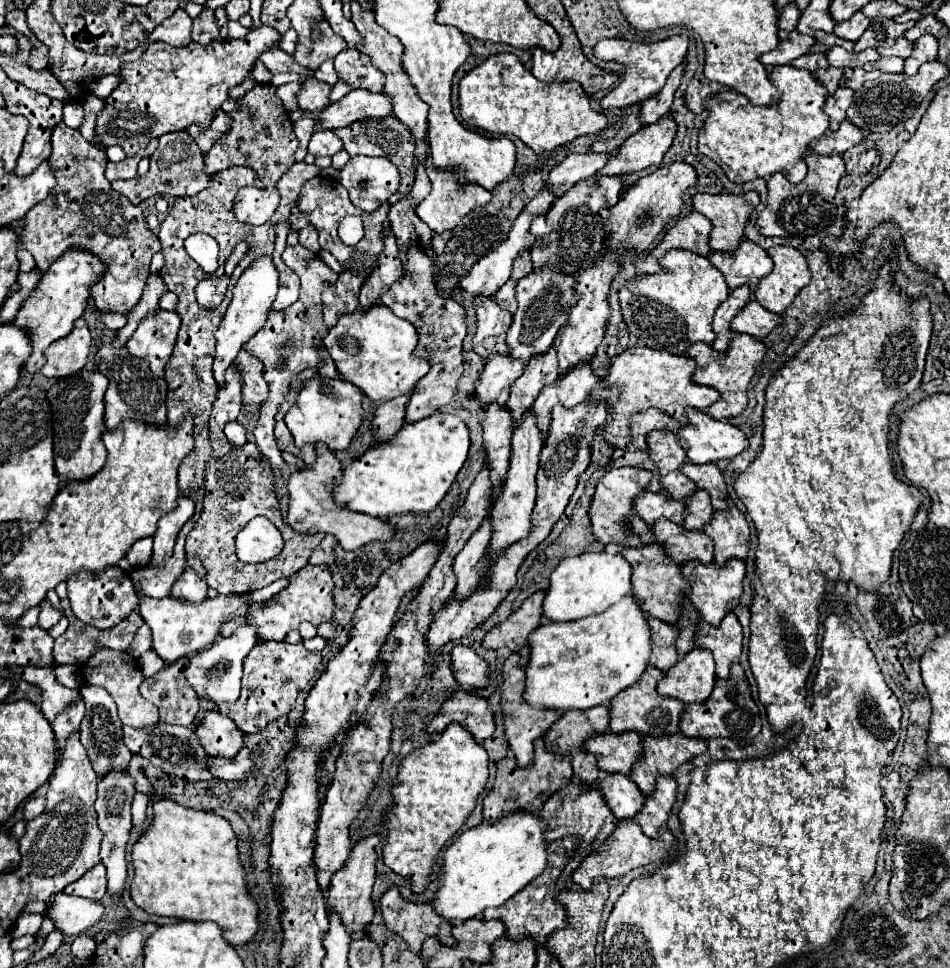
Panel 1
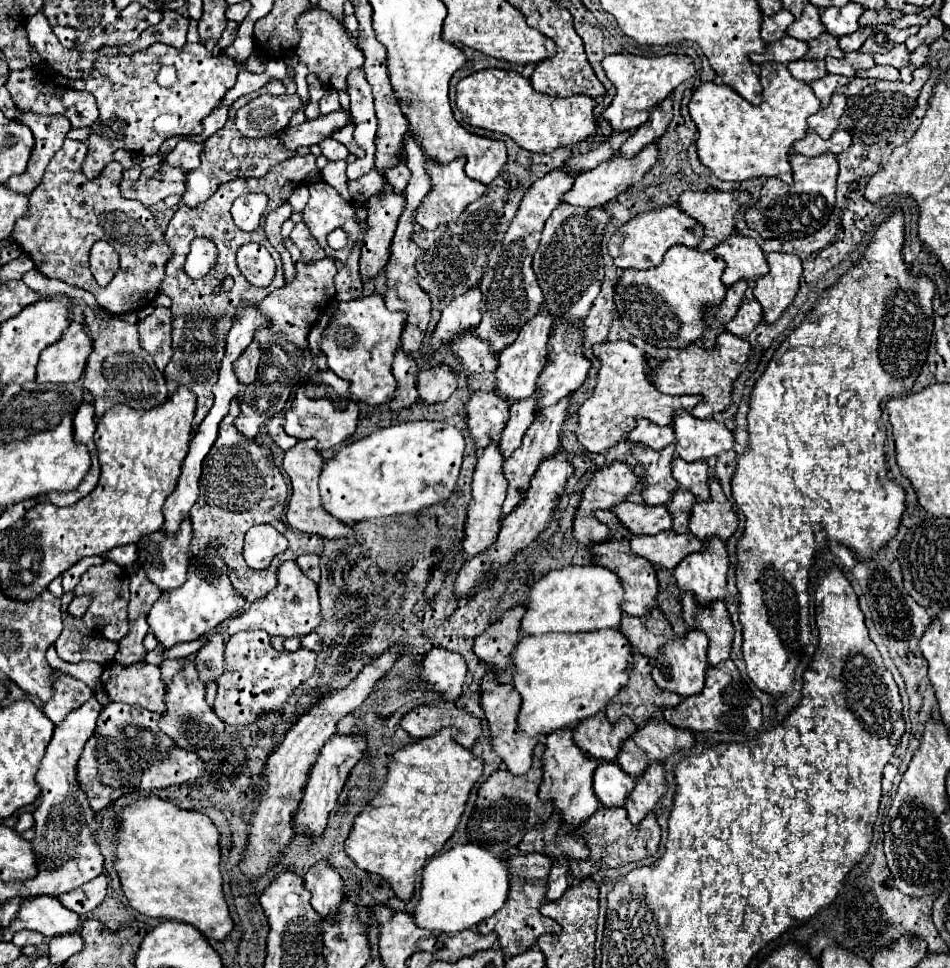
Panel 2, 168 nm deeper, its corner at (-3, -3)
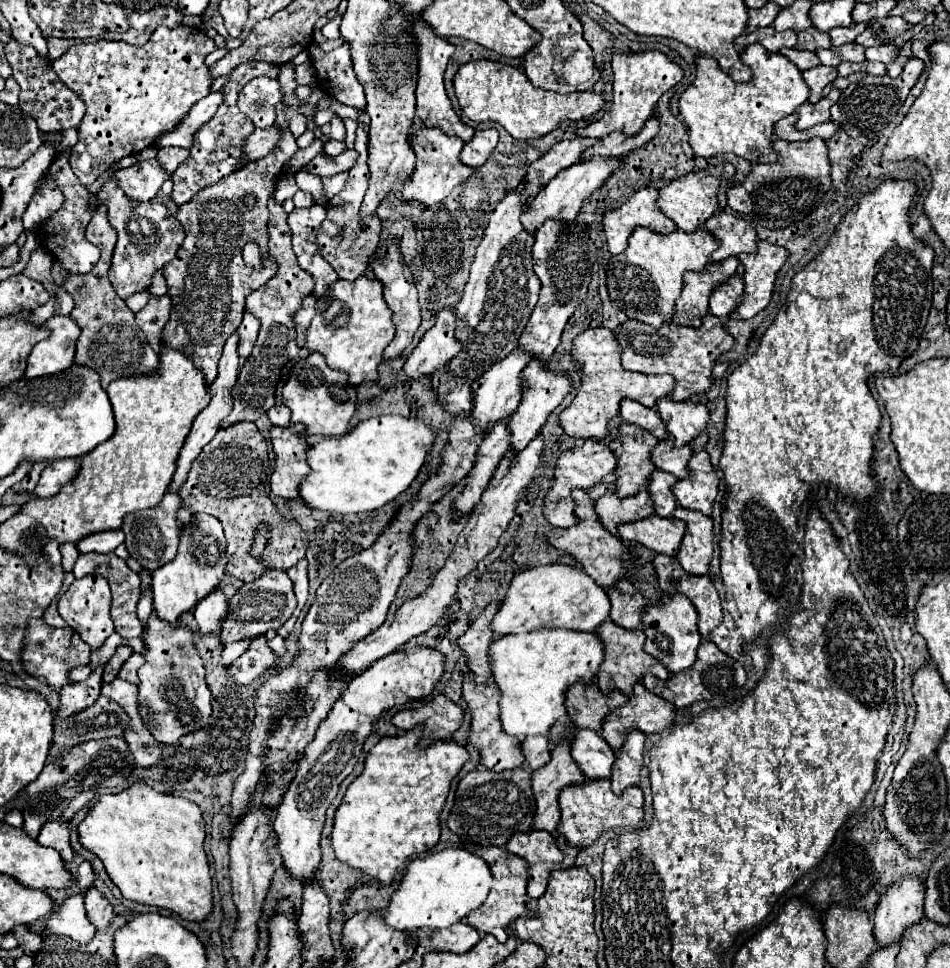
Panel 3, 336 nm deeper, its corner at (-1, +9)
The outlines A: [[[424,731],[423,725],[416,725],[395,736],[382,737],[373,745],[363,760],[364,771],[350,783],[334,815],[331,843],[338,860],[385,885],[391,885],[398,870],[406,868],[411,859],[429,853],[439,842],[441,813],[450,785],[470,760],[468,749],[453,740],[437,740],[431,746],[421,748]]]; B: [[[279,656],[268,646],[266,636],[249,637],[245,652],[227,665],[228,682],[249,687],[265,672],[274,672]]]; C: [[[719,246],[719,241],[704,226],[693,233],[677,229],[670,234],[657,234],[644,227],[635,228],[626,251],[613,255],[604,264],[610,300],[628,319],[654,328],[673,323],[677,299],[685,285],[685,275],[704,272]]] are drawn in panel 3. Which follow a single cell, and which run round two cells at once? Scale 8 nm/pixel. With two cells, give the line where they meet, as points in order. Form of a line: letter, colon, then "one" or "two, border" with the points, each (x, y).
A: one
B: one
C: one

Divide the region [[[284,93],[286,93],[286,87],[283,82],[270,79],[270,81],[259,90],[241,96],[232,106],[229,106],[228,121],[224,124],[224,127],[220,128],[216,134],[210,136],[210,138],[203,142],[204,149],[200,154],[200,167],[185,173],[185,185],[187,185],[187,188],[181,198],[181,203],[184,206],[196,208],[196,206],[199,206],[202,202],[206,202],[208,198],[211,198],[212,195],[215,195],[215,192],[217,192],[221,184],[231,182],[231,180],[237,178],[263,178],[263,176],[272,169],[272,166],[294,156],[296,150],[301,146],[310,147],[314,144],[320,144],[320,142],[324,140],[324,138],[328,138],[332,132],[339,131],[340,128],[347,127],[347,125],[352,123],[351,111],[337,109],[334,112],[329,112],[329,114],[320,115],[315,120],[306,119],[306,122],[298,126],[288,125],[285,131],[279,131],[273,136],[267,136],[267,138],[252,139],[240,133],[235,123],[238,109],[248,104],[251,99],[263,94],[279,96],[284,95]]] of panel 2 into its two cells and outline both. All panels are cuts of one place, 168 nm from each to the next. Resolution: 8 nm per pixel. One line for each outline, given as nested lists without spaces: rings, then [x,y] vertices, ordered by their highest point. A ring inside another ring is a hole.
[[[270,79],[270,81],[259,90],[241,96],[232,106],[229,106],[228,121],[224,124],[224,127],[220,128],[216,134],[210,136],[210,138],[203,142],[204,149],[200,154],[200,167],[185,173],[185,185],[187,185],[187,188],[181,198],[181,203],[184,206],[196,208],[196,206],[199,206],[202,202],[206,202],[208,198],[211,198],[212,195],[215,195],[215,192],[217,192],[221,184],[231,182],[231,180],[237,178],[263,178],[263,176],[272,169],[272,166],[294,156],[295,152],[288,152],[285,148],[281,147],[280,137],[284,134],[284,131],[279,131],[273,136],[267,136],[267,138],[252,139],[243,136],[235,123],[236,112],[242,106],[248,104],[251,99],[257,98],[263,94],[279,96],[284,95],[284,93],[286,93],[286,87],[283,82]]]
[[[337,109],[326,115],[320,115],[315,120],[308,120],[298,126],[286,127],[284,134],[280,137],[280,144],[288,152],[295,152],[298,148],[310,147],[320,144],[324,138],[328,138],[332,132],[347,127],[352,123],[351,111]]]

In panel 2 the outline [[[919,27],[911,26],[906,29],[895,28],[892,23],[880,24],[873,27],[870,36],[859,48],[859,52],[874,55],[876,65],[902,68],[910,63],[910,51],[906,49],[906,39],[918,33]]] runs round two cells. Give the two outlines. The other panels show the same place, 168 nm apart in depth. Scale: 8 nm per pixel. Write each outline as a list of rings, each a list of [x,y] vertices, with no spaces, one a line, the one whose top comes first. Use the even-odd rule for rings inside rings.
[[[892,23],[880,24],[873,27],[870,36],[867,36],[866,41],[859,48],[859,52],[875,55],[876,53],[886,54],[890,52],[896,45],[906,42],[908,37],[918,33],[919,27],[911,26],[906,29],[895,28]]]
[[[903,43],[896,45],[886,54],[876,53],[873,58],[876,65],[893,66],[899,69],[908,66],[908,63],[910,63],[910,51],[906,49],[906,45]]]

